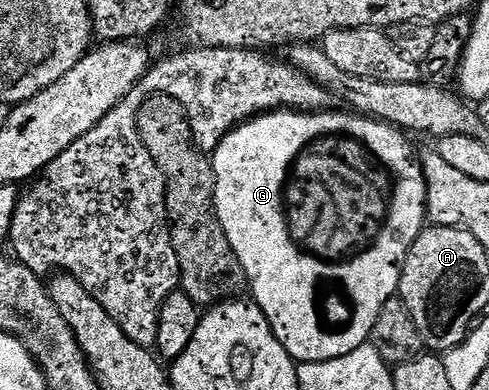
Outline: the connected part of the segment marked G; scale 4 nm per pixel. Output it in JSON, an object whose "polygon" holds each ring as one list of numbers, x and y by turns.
{"polygon":[[278,109,256,116,248,123,234,127,223,137,223,141,211,155,217,178,215,209,223,225,223,233,227,233,227,241,231,241,235,257,239,257,247,273,248,290,253,291,252,302,256,303,257,308,267,317,275,337,279,337,283,349,287,349,289,356,297,363,318,363,331,361,335,357,347,357,351,349,359,349,370,342,379,309,383,309,383,305,398,294,401,286,401,266,405,263,411,245,415,245,415,241,427,226,425,174,418,156,413,156,413,147,409,144,410,136,400,127,393,127,382,119,370,119,368,115,350,113,345,109,333,110,322,109,306,113]]}

